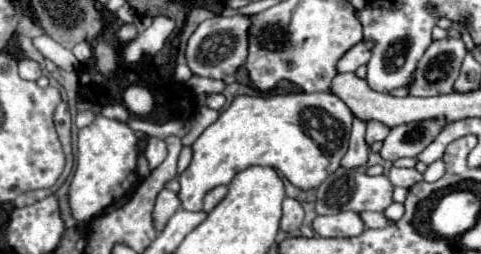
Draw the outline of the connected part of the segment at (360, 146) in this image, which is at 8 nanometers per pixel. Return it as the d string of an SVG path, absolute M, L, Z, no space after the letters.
M353 116L353 132L349 138L349 150L341 162L343 168L359 168L367 164L369 146L365 144L365 120Z

